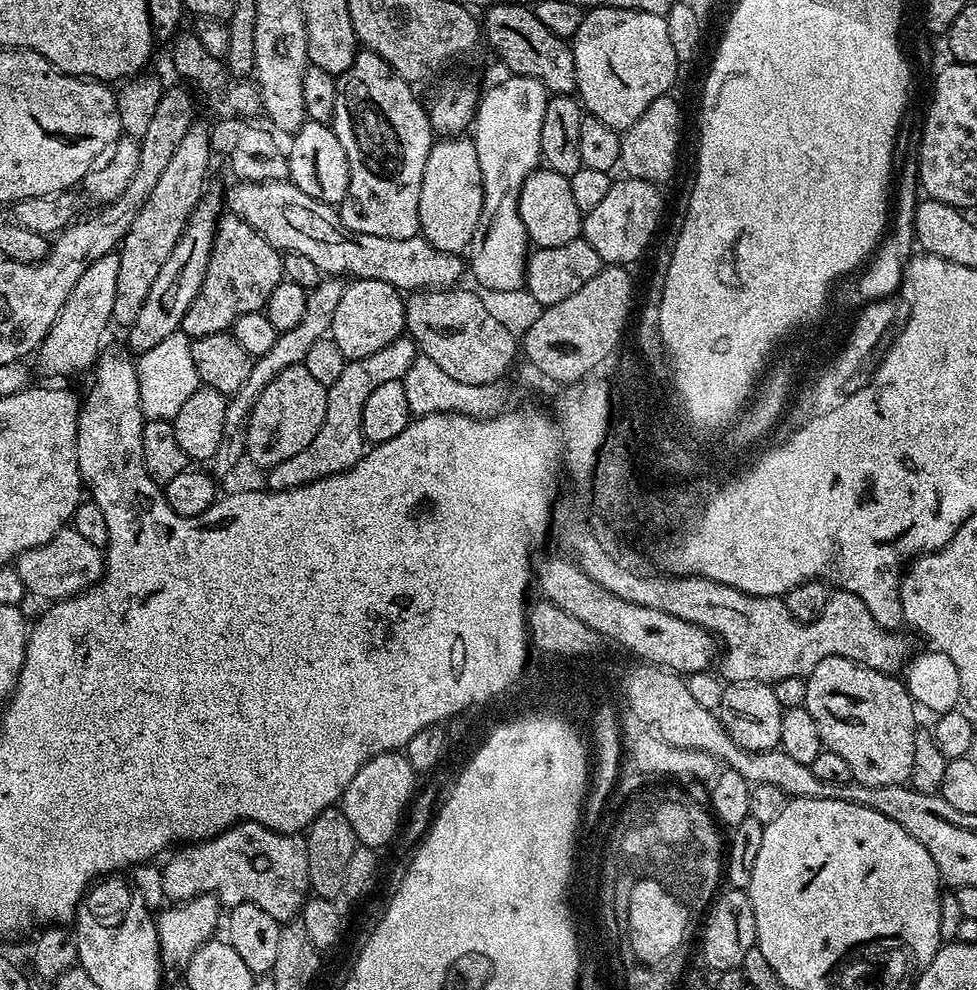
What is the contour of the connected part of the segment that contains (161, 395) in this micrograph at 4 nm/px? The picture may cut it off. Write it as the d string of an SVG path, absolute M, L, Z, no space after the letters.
M183 332L170 334L170 338L162 338L158 346L150 350L139 353L138 363L136 364L136 377L140 383L140 405L144 411L145 421L149 420L166 420L171 421L182 410L183 403L186 402L196 389L201 387L198 374L194 370L194 358L192 357L192 346L189 337Z

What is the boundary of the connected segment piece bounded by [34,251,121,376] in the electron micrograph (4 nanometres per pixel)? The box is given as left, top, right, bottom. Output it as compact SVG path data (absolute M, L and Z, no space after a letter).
M110 251L96 259L83 272L35 353L34 359L40 363L40 368L46 375L72 376L75 372L86 371L87 368L89 371L100 359L102 340L108 324L111 325L112 322L120 265L119 253Z

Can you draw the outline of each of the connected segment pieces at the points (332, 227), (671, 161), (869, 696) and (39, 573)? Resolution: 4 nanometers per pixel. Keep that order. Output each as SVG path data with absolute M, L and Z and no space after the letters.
M236 182L233 185L228 192L228 204L226 200L226 208L231 215L247 222L262 238L266 238L266 242L270 242L270 246L274 246L277 252L308 258L310 262L314 262L314 266L320 268L321 273L329 277L345 276L362 280L377 280L393 284L397 290L411 294L421 290L443 290L459 285L460 275L466 272L465 261L463 264L459 255L440 252L420 234L401 240L382 238L374 234L362 234L361 236L349 234L333 217L333 221L328 217L329 209L325 205L308 199L306 194L302 194L302 190L298 190L290 182Z
M671 95L660 96L636 119L620 138L620 162L619 167L625 168L627 175L633 180L648 180L649 183L660 186L663 180L672 176L676 168L676 155L680 152L680 104L672 100Z
M841 656L818 662L806 679L804 707L810 718L818 722L823 747L844 759L846 766L850 766L853 781L868 788L907 785L914 762L918 708L905 681Z
M65 526L49 544L31 548L16 557L14 566L18 570L18 578L22 578L33 597L41 596L47 602L55 602L68 600L97 584L106 571L106 556L101 549L90 546L82 534Z

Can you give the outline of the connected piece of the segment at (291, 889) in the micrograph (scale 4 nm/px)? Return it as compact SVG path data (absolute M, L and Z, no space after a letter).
M275 832L272 836L264 836L264 856L268 856L268 860L256 860L256 864L252 864L252 896L248 896L248 904L260 900L260 908L266 910L266 914L275 920L287 922L303 909L304 901L310 896L307 843L299 835Z

